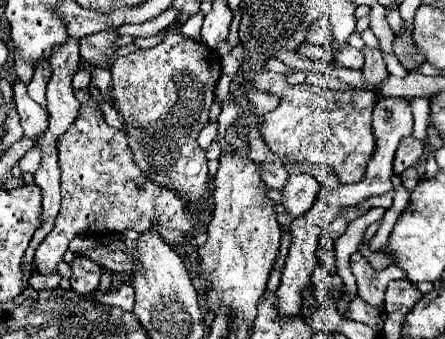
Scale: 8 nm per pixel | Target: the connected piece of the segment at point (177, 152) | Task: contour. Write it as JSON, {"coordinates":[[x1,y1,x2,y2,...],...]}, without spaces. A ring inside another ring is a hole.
{"coordinates":[[171,26,165,34,165,40,155,48,119,56,111,66,111,74,111,94,117,100,115,110,131,124,131,128,123,130,129,136,129,146,135,152,137,166,157,184,173,188,191,204,203,204,203,208,207,208,209,204,203,200,209,194,208,160,197,146,197,136,209,122,209,108,213,104,215,86,221,76,219,54,201,42,181,36,179,26]]}

